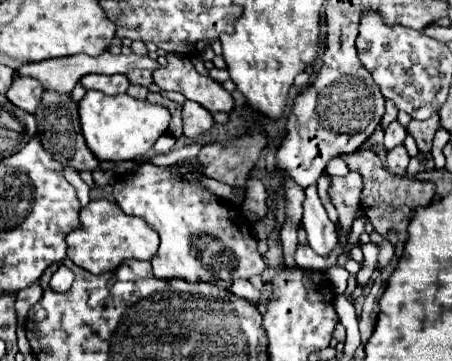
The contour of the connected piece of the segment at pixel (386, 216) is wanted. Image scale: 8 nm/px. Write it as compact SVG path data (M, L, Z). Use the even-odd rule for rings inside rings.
M357 150L351 154L343 156L345 164L349 166L349 170L355 170L363 176L363 192L361 192L361 206L363 212L369 216L373 228L385 236L387 230L395 230L399 236L399 242L395 244L397 252L403 248L405 240L407 240L407 226L409 220L413 218L413 212L417 206L427 206L431 204L433 196L435 196L435 186L433 182L423 182L411 176L395 176L391 174L379 160L379 156L373 150Z

